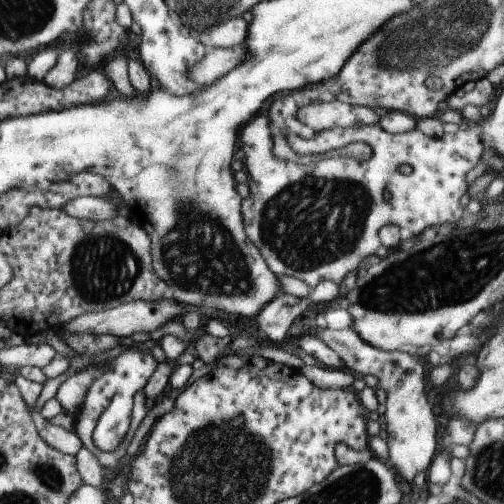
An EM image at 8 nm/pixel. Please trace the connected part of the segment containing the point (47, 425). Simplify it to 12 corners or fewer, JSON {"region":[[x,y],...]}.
{"region":[[40,413],[33,414],[38,434],[52,447],[75,456],[83,447],[70,432]]}

